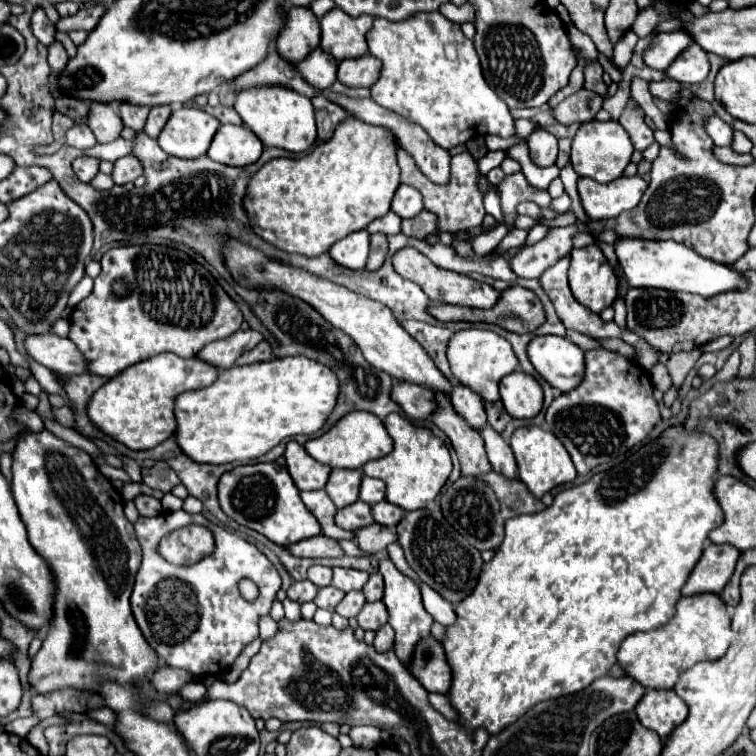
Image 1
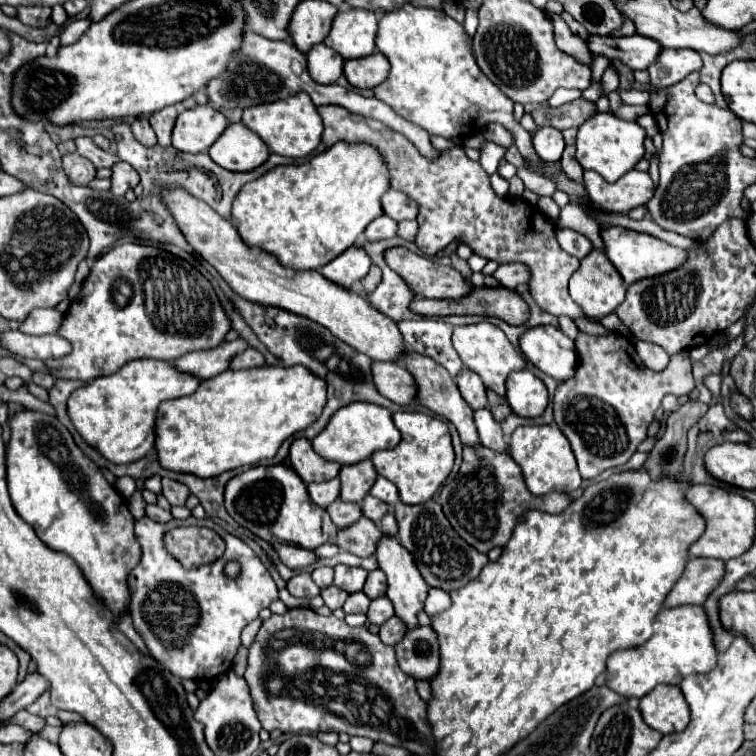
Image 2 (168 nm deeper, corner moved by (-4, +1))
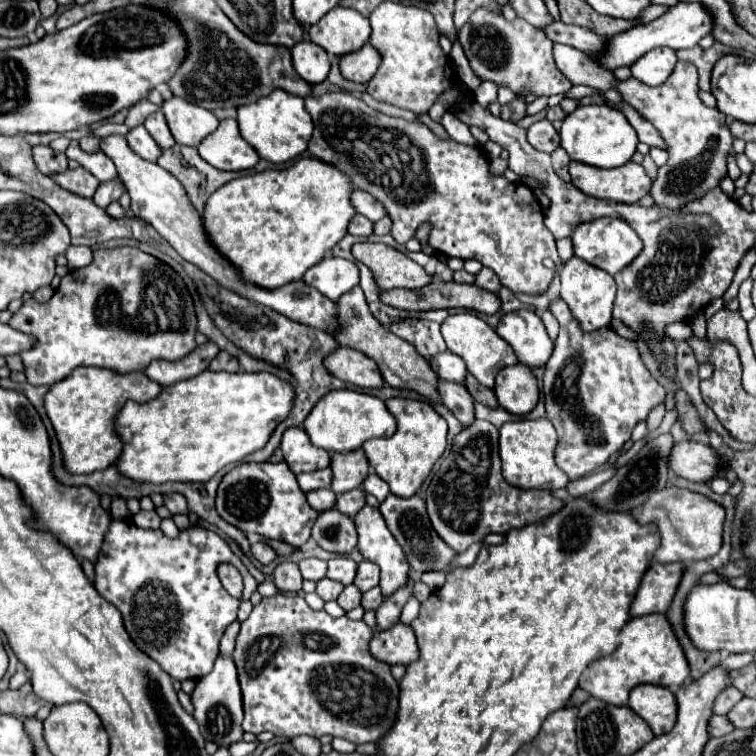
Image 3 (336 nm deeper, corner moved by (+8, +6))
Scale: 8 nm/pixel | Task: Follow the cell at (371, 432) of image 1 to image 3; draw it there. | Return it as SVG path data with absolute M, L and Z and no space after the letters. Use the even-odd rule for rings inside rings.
M334 390L320 398L320 402L312 408L308 418L304 420L304 430L314 446L326 452L348 452L348 450L332 450L332 448L360 448L370 438L384 438L396 432L396 420L384 406L380 398L356 392L356 390Z

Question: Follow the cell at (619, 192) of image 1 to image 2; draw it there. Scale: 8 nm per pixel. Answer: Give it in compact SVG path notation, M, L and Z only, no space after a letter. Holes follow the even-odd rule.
M584 171L584 187L590 201L610 213L628 213L638 205L646 205L654 195L654 181L648 173L628 171L616 183L604 181L596 171Z

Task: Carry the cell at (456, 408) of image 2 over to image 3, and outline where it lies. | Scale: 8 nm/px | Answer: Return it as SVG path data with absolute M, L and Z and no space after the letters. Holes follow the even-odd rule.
M360 286L352 288L338 300L338 318L340 318L342 330L336 334L336 340L340 342L340 346L350 346L358 352L364 352L368 358L372 358L378 364L388 386L398 388L398 390L414 390L432 402L442 402L440 392L438 392L440 378L432 370L430 362L424 356L420 356L412 344L392 334L390 330L380 326L376 318L372 318L372 312L368 310L368 304Z

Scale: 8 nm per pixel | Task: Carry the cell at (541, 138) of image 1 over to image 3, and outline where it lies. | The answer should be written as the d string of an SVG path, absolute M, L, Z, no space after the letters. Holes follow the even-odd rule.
M542 118L538 122L534 122L530 128L528 128L528 142L540 150L540 152L546 152L546 154L552 154L552 150L560 144L560 136L558 132L554 130L552 122Z

